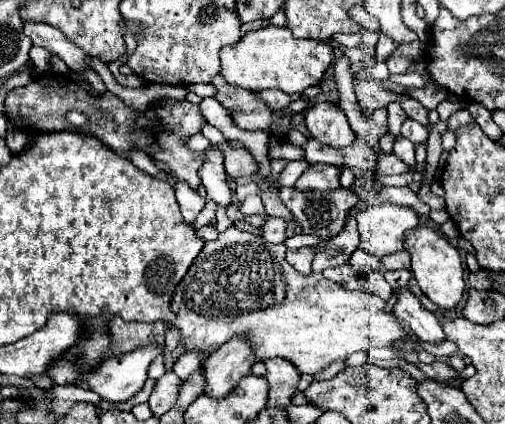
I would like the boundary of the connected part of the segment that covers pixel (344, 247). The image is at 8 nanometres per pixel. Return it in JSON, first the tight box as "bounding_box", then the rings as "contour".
{"bounding_box":[313,223,359,273],"contour":[[[347,223],[341,235],[329,239],[325,243],[325,249],[317,253],[313,261],[313,271],[321,273],[327,267],[335,267],[339,263],[347,263],[349,255],[359,247],[359,233],[357,233],[357,223]]]}

